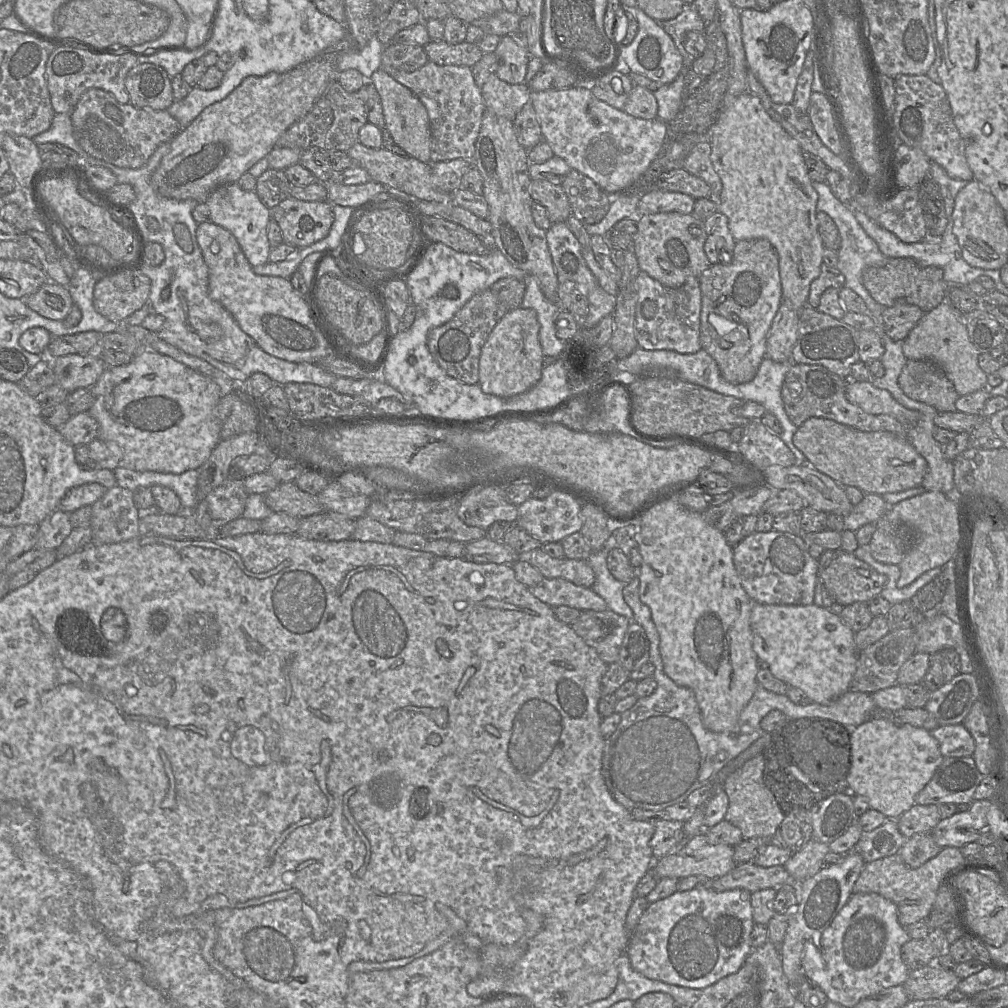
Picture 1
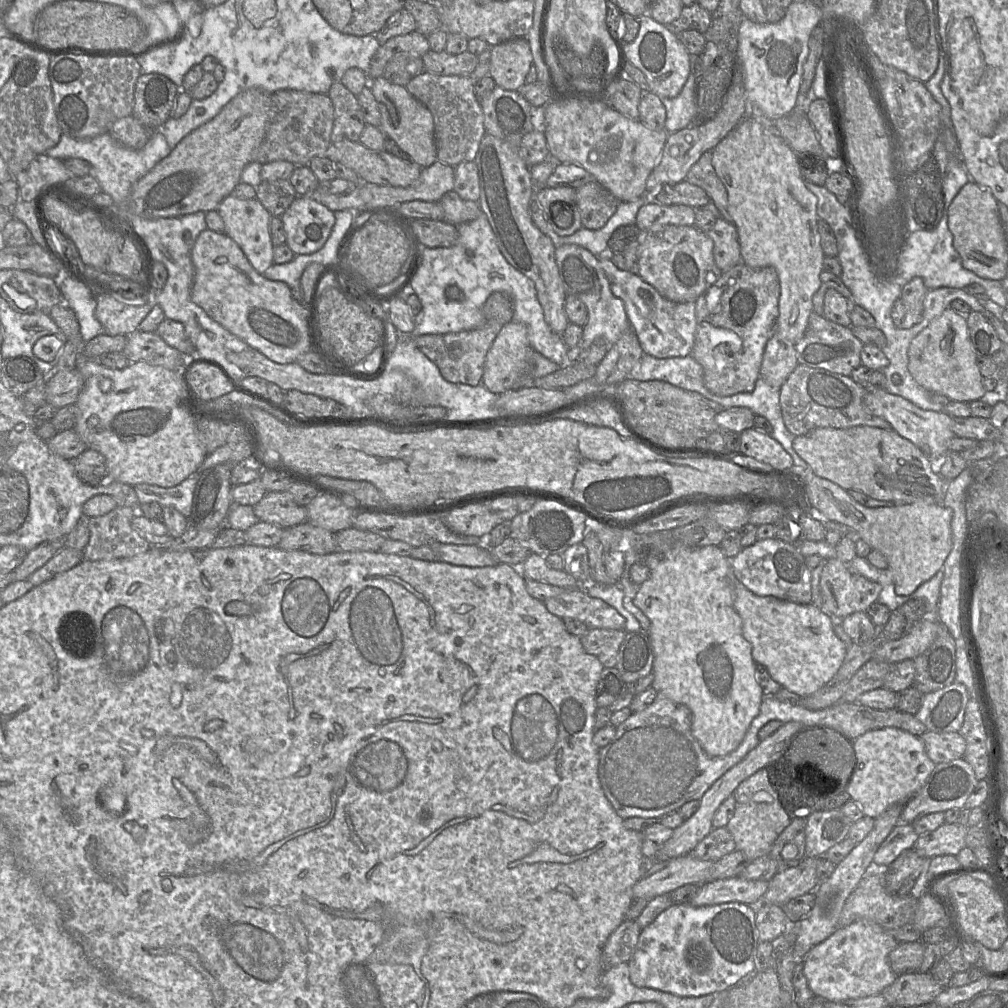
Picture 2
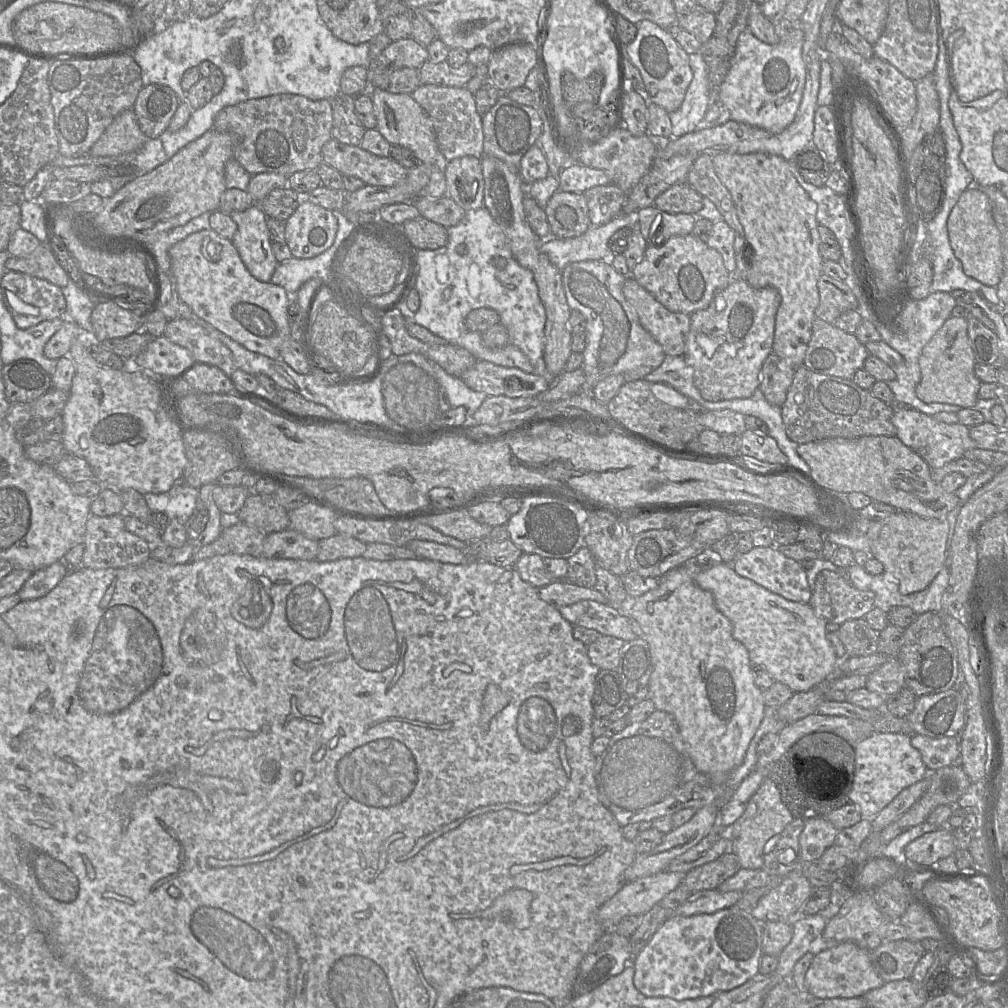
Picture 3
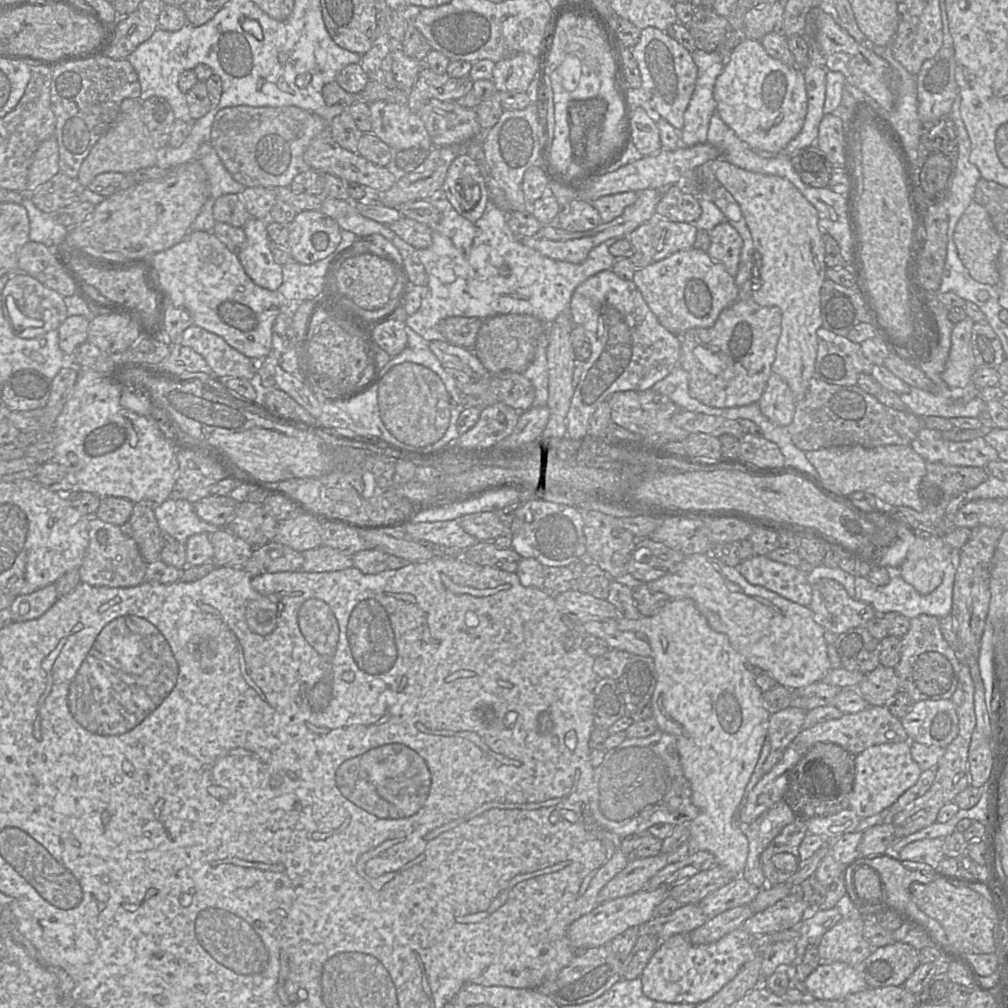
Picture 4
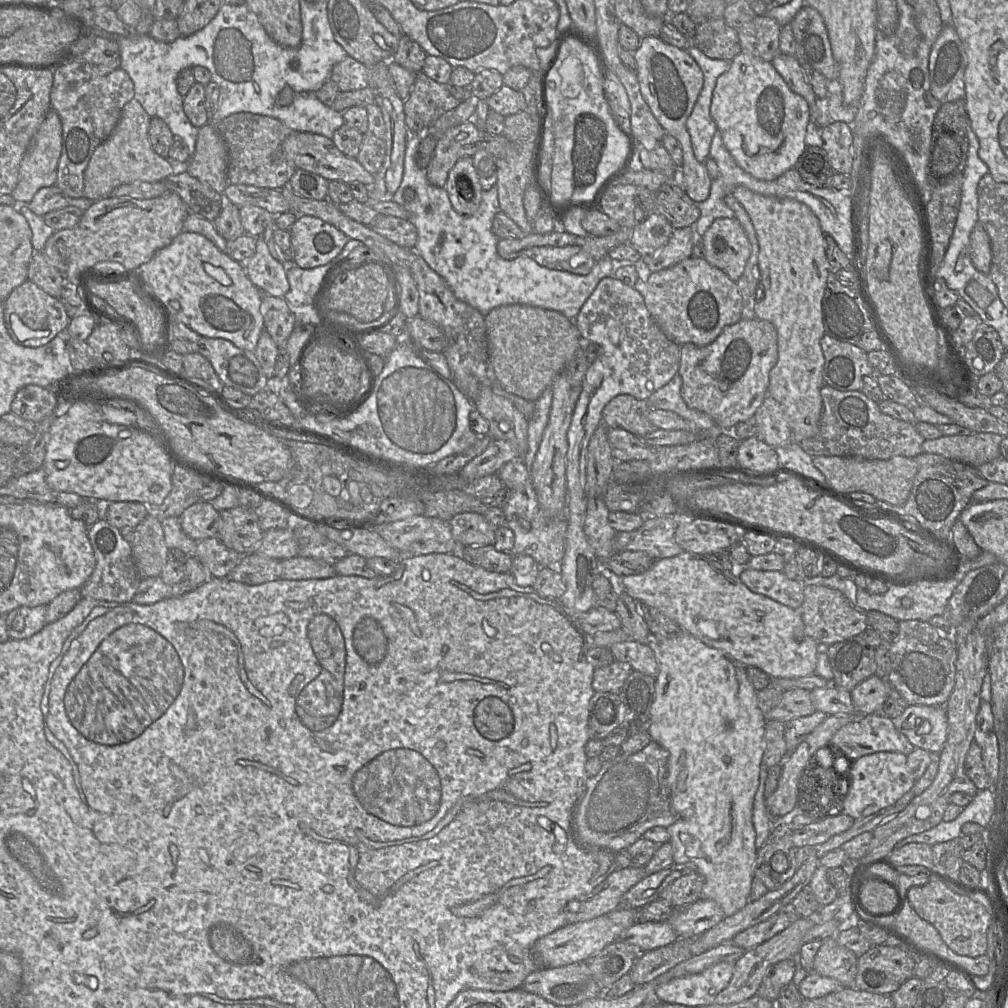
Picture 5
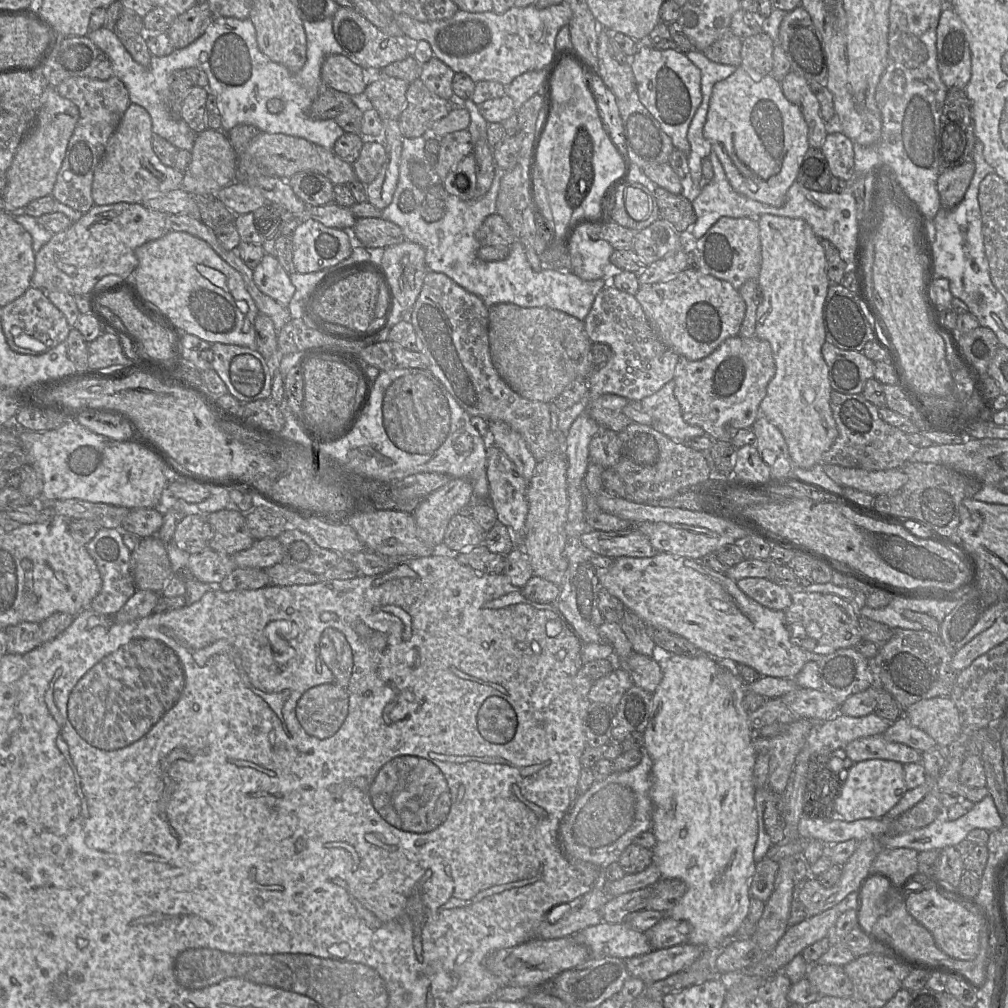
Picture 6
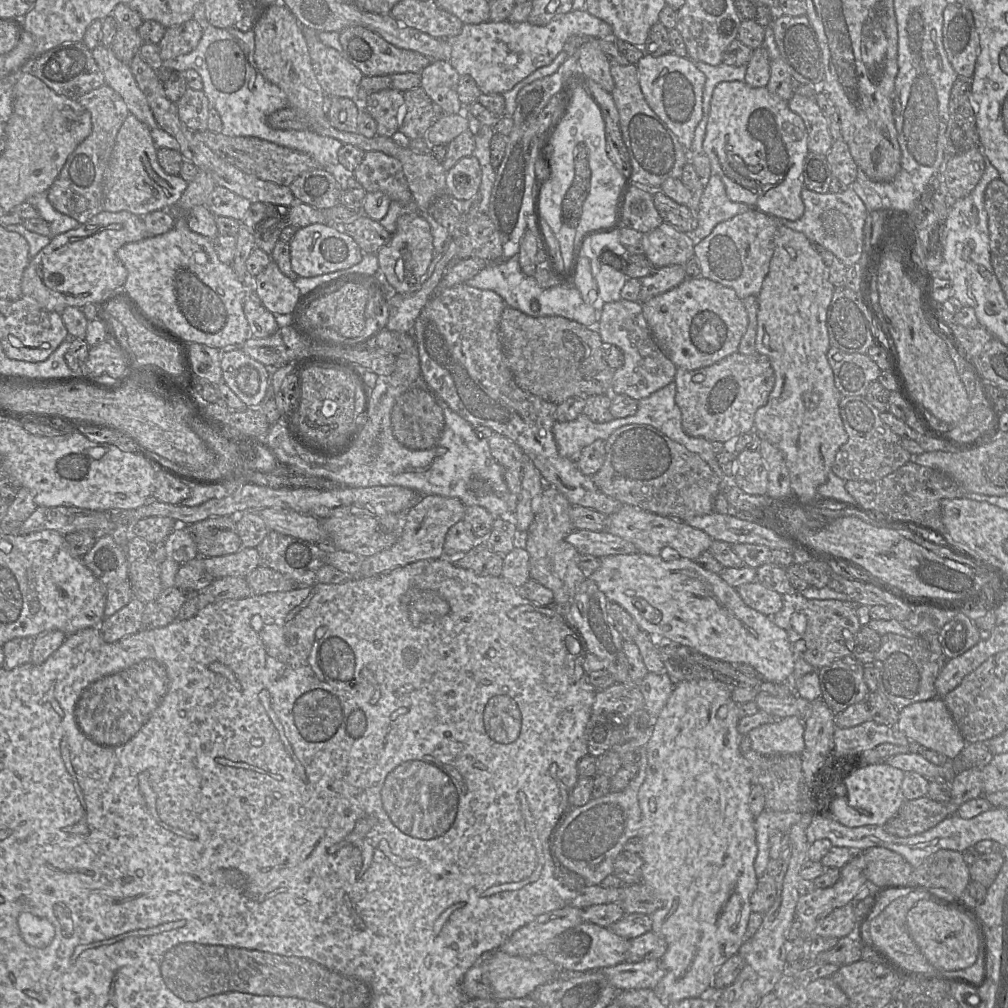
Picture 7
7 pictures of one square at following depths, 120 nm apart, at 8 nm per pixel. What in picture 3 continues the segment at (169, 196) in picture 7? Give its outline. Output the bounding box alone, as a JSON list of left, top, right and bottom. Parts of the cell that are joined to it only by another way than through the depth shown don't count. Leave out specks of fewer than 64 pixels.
[90,108,148,157]

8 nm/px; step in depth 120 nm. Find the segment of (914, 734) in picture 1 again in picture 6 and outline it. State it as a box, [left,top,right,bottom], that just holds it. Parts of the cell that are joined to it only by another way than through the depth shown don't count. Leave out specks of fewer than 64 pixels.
[835,759,906,822]

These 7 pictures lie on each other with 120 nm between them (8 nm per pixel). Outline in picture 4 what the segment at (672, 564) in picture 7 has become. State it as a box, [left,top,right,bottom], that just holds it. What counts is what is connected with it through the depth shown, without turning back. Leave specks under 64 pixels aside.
[646,552,831,691]

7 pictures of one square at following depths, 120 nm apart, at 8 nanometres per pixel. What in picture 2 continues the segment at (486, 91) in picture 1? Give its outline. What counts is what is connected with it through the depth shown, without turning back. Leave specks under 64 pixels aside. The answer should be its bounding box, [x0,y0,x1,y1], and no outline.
[481,86,544,147]

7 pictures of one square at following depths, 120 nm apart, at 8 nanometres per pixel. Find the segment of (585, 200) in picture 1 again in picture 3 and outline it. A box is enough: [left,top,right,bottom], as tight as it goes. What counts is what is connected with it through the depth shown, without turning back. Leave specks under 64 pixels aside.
[583,184,627,225]

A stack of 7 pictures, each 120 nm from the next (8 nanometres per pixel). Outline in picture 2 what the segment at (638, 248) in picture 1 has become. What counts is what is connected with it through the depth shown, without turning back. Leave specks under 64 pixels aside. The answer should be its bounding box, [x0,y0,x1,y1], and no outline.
[638,225,722,302]

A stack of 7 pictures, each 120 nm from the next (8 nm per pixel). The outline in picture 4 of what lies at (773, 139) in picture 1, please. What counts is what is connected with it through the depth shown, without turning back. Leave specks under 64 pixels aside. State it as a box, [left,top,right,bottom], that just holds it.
[710,159,826,402]

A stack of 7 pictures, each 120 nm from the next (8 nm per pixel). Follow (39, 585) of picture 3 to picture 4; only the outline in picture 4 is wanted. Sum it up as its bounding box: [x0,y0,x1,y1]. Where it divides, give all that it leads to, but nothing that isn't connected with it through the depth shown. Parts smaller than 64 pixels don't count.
[10,583,57,622]

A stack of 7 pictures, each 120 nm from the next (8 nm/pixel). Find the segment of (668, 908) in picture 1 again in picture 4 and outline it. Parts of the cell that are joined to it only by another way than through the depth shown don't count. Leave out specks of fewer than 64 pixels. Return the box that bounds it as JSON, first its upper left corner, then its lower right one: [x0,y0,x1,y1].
[640,927,758,1005]

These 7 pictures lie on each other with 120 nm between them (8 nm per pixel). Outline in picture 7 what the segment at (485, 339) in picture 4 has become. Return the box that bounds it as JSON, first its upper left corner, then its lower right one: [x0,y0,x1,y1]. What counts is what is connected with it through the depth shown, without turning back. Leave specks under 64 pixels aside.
[499,307,615,405]

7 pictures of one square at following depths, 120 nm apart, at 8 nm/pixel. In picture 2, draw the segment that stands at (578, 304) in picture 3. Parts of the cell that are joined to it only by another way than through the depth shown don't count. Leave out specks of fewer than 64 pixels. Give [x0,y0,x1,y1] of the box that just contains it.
[555,244,631,350]

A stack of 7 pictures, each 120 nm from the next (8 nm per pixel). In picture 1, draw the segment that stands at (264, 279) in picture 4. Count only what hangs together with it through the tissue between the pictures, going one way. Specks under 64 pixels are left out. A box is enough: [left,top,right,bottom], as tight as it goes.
[205,182,271,267]

